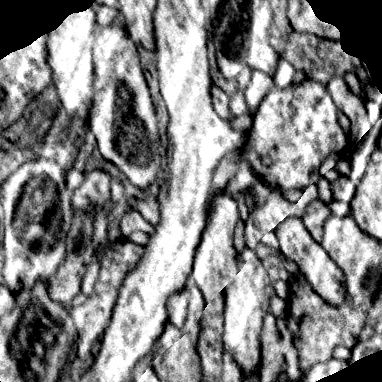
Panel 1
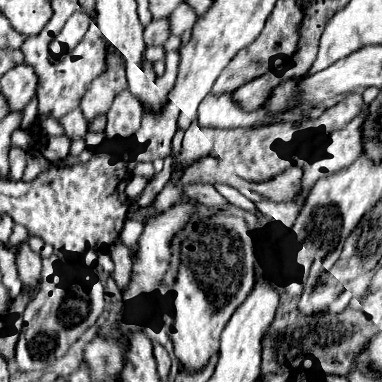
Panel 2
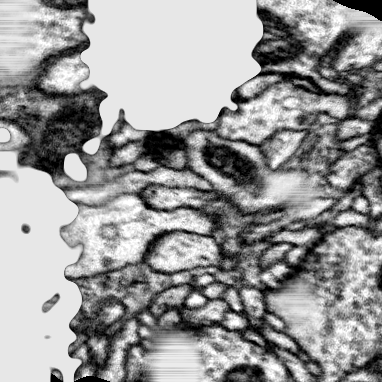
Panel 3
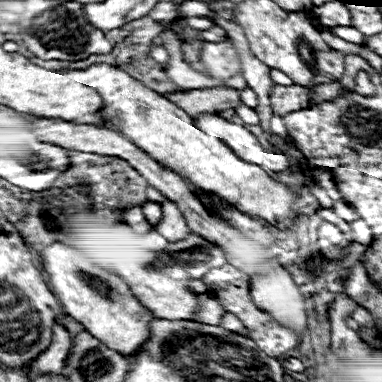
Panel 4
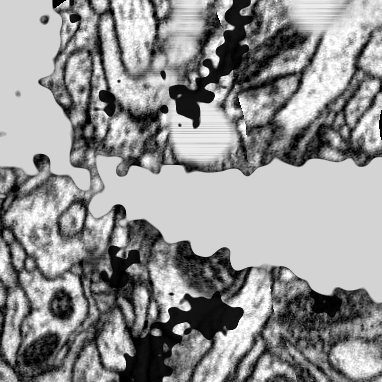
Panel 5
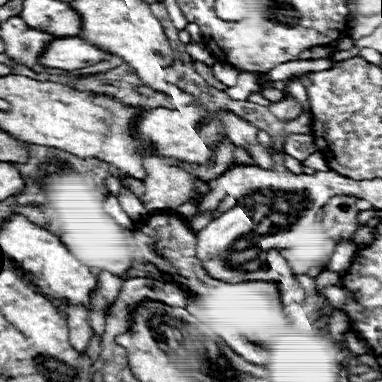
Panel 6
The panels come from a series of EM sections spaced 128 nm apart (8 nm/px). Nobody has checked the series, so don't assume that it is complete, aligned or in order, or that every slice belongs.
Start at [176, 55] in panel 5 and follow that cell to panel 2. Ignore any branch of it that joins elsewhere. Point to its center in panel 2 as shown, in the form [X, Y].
[183, 18]

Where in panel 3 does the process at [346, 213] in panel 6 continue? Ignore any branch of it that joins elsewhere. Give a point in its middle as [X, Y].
[344, 171]

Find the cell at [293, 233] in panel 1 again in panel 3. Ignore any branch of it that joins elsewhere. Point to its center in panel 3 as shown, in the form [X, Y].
[167, 252]

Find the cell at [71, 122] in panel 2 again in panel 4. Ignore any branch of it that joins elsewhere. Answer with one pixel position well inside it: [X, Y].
[283, 100]

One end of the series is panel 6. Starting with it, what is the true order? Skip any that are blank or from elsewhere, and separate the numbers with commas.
6, 3, 4, 1, 2, 5

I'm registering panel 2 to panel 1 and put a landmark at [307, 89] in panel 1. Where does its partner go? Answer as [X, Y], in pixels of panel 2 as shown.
[44, 226]

